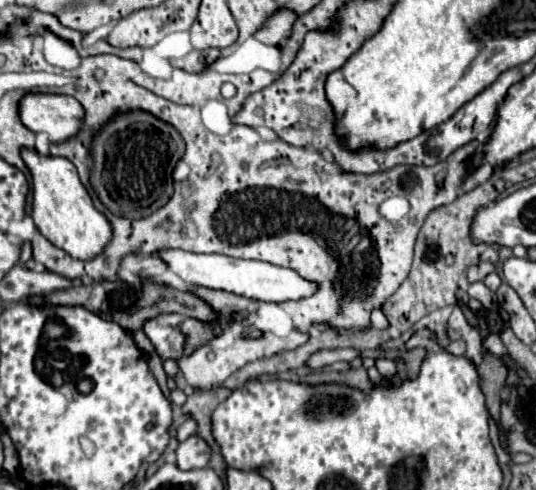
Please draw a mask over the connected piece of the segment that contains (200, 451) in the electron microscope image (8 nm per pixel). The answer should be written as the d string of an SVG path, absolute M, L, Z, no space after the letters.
M192 434L188 440L184 440L176 450L176 466L180 470L198 470L204 468L210 460L210 448L208 444Z

